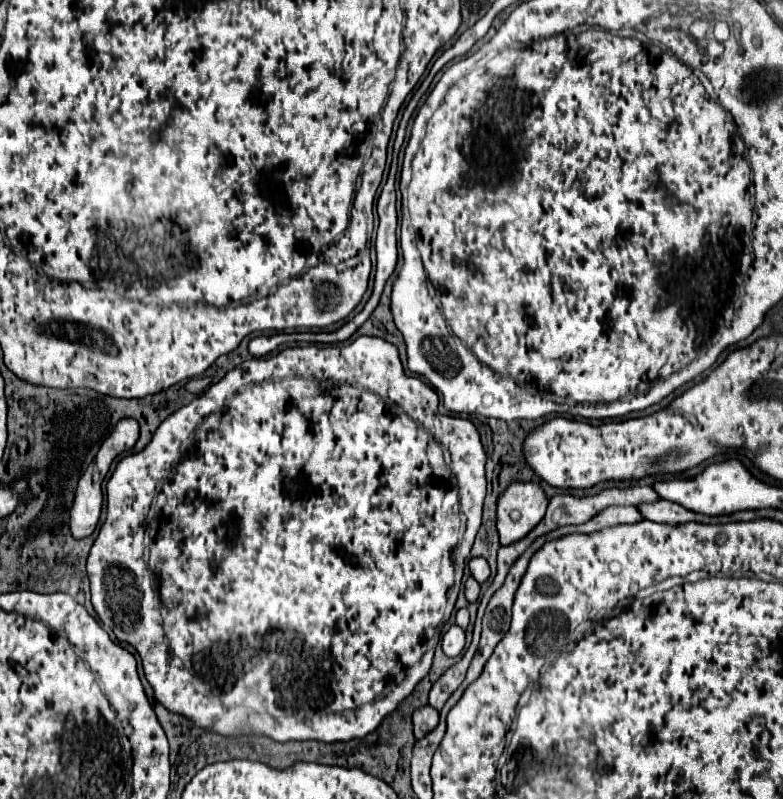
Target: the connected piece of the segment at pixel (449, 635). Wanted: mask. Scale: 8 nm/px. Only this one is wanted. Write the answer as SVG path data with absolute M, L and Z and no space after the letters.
M450 626L450 630L444 634L444 638L442 638L442 650L444 650L444 654L446 656L450 656L450 658L454 658L454 656L458 656L460 652L462 652L462 648L464 648L464 630L460 628L460 626Z

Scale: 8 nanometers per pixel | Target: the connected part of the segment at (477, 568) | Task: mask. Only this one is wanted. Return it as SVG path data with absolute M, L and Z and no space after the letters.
M472 558L468 568L470 568L472 576L476 578L476 582L480 582L480 584L486 582L488 576L490 576L490 566L488 566L488 562L484 558Z

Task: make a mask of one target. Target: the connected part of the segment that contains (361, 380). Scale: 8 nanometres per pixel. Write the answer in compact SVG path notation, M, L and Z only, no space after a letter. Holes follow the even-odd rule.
M358 336L354 342L340 348L312 344L294 346L268 358L248 360L230 370L220 382L212 384L202 396L170 414L158 426L144 450L124 456L116 464L116 470L108 480L108 516L94 540L86 564L92 606L102 624L110 626L118 640L130 644L132 630L132 646L142 658L142 668L146 680L154 688L156 700L162 702L166 710L184 716L208 732L232 738L242 734L268 736L276 742L346 742L352 738L364 738L374 732L430 672L436 650L434 636L438 634L440 624L444 626L451 616L461 589L466 558L482 524L482 506L486 496L484 468L486 452L476 426L466 418L442 414L438 410L438 394L420 378L406 376L398 348L382 338ZM444 450L450 452L450 464L446 464ZM154 496L156 508L150 512L150 522L146 522L148 546L146 542L138 546L138 498L142 498L146 506L152 506ZM158 610L162 610L164 630L160 628ZM250 714L266 716L268 722L250 722Z

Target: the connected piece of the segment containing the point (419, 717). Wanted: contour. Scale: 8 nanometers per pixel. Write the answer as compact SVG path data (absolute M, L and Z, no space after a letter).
M424 706L420 710L414 712L414 736L424 738L426 734L430 734L430 730L434 730L438 726L438 712L432 706Z

